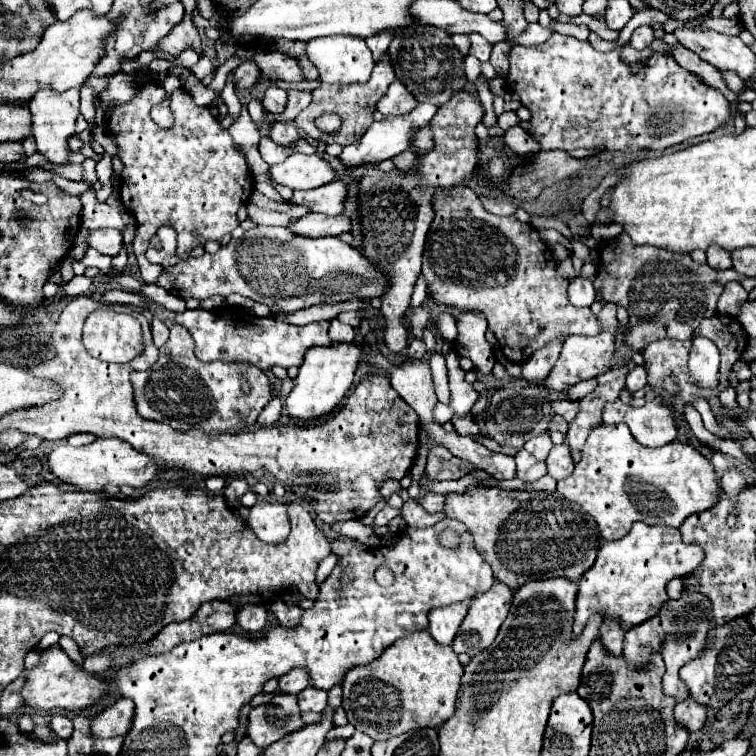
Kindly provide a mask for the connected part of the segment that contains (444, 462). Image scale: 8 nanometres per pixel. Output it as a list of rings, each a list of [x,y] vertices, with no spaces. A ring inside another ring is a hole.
[[[442,446],[432,448],[430,456],[428,456],[428,464],[426,464],[426,478],[430,480],[458,480],[466,474],[470,474],[472,470],[476,470],[476,466],[470,466],[470,462],[458,460],[456,456],[444,452]]]

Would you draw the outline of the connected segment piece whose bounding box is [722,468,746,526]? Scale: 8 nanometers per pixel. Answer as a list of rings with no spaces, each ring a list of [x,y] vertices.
[[[730,468],[730,470],[724,472],[724,476],[722,476],[722,486],[724,486],[724,492],[728,494],[728,498],[730,498],[732,506],[734,506],[734,510],[732,510],[730,516],[728,516],[728,524],[732,526],[732,524],[736,522],[736,516],[738,516],[738,494],[746,488],[746,478],[742,476],[740,470]]]

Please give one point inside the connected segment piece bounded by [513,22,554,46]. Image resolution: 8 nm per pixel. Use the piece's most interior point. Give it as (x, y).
(535, 34)

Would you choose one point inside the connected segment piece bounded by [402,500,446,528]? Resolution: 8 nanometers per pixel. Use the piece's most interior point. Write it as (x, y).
(412, 512)

